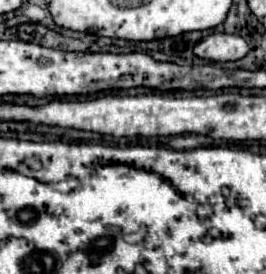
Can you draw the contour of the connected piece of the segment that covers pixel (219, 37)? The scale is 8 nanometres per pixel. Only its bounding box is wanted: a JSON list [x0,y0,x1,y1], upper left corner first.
[194,33,248,61]

